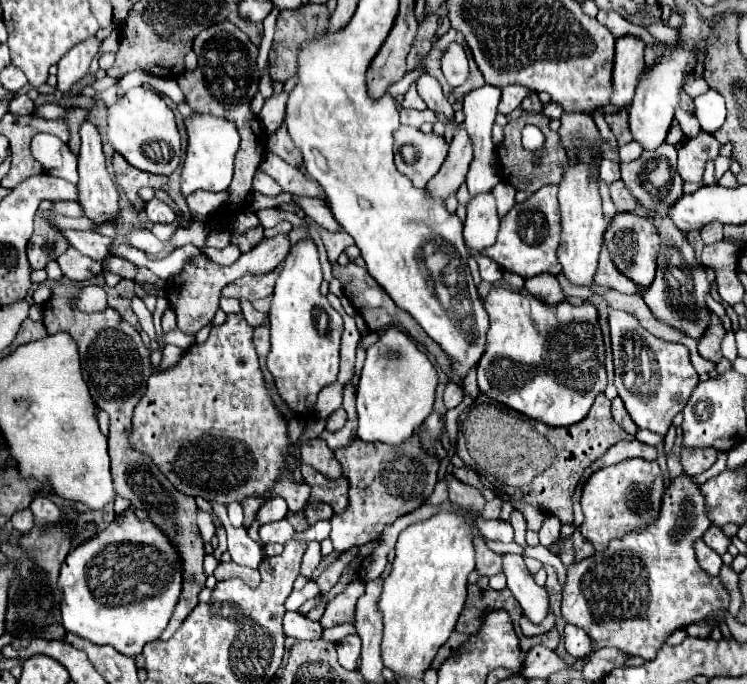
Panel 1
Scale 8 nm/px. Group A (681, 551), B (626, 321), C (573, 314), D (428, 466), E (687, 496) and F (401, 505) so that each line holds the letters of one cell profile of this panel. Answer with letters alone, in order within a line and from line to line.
A E
B
C
D F

